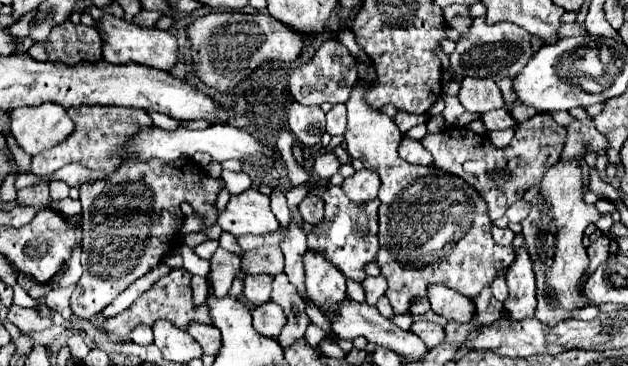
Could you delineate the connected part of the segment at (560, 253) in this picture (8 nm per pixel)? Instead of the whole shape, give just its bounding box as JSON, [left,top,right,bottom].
[523,162,599,326]

